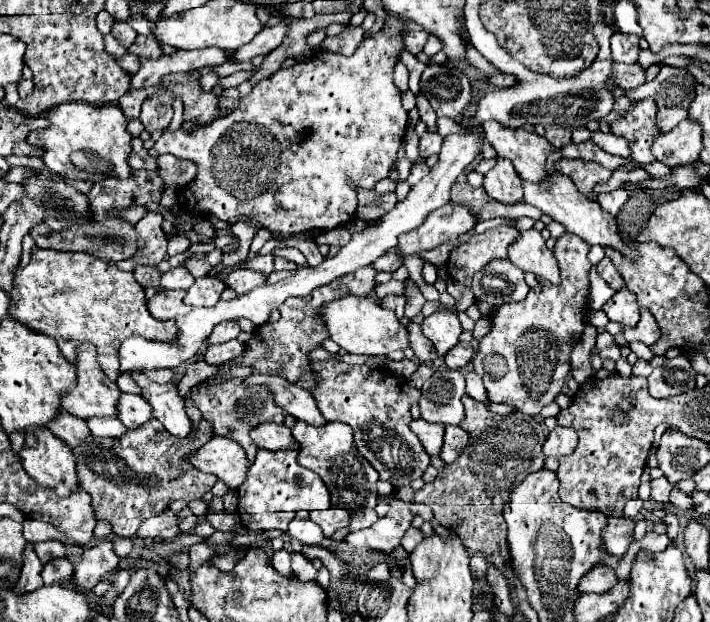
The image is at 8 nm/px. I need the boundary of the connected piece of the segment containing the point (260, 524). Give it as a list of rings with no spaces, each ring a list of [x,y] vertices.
[[[258,450],[256,452],[256,460],[254,464],[250,466],[248,470],[248,478],[246,482],[238,488],[238,494],[240,494],[240,504],[238,504],[238,514],[242,518],[242,524],[248,528],[248,530],[256,530],[256,528],[266,528],[266,530],[272,530],[272,528],[278,528],[284,532],[284,522],[288,524],[288,520],[284,520],[284,516],[276,516],[280,512],[284,514],[294,514],[298,510],[328,510],[330,508],[330,494],[328,494],[328,488],[326,484],[320,480],[318,474],[302,468],[298,462],[296,462],[296,452],[294,450],[278,450],[278,452],[270,452],[270,450]]]

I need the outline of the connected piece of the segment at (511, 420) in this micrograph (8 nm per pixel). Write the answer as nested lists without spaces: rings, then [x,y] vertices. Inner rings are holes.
[[[466,394],[462,396],[462,404],[466,416],[460,426],[470,432],[472,444],[464,448],[454,464],[448,464],[444,472],[438,472],[438,478],[432,484],[424,484],[424,488],[414,494],[414,502],[432,506],[436,522],[456,530],[470,556],[480,552],[488,562],[502,568],[502,562],[510,558],[502,508],[508,502],[512,488],[516,488],[528,472],[544,468],[542,444],[548,430],[540,418],[522,412],[496,416],[482,402]]]

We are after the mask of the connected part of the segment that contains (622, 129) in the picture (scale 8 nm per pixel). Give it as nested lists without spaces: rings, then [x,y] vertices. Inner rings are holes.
[[[652,98],[640,100],[636,108],[632,108],[620,122],[612,124],[610,132],[622,134],[630,140],[632,160],[638,164],[652,164],[656,158],[652,156],[652,144],[660,136],[660,128],[656,128],[656,112],[658,106]]]

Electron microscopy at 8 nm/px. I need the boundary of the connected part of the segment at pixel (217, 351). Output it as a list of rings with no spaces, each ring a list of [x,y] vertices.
[[[230,340],[230,342],[224,342],[220,346],[208,346],[208,350],[204,354],[204,360],[210,366],[220,366],[220,364],[240,356],[242,352],[244,352],[244,344],[240,344],[238,340]]]

